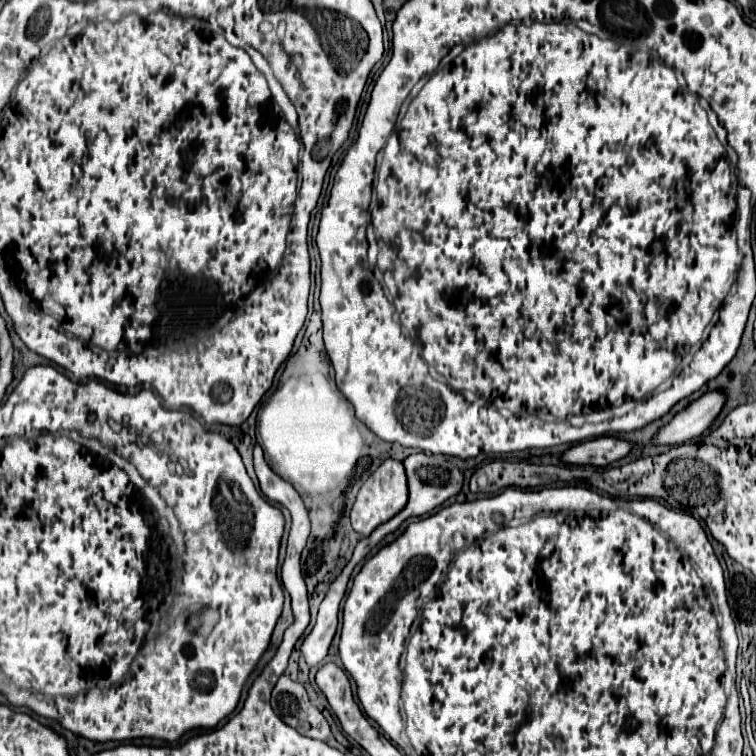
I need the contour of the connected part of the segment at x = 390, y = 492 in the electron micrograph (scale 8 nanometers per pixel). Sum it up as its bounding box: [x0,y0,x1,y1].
[351,460,407,536]

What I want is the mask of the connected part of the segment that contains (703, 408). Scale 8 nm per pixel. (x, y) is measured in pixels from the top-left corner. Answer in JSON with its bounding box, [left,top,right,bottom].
[651,390,727,446]

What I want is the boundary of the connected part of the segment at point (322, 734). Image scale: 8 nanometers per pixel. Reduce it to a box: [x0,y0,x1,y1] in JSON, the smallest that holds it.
[271,674,339,748]

